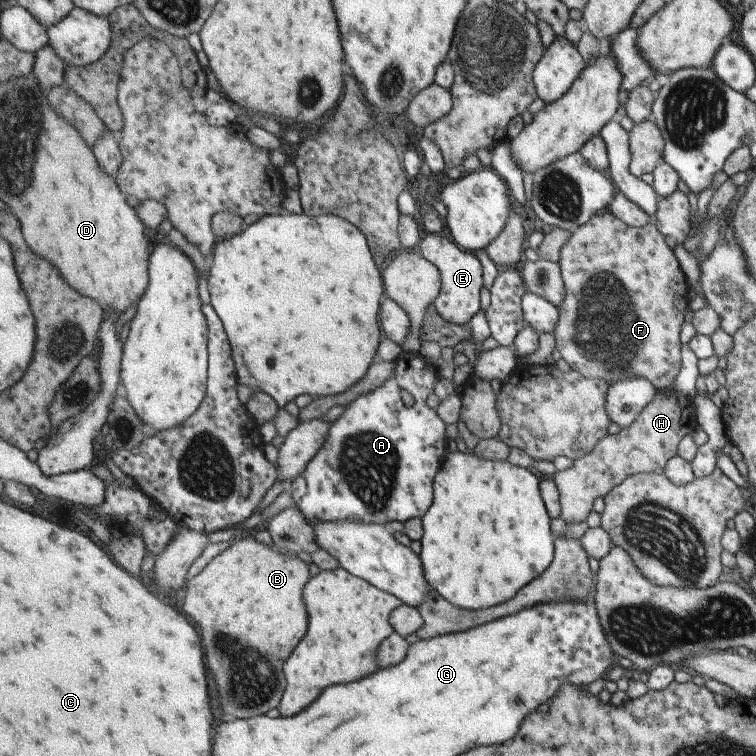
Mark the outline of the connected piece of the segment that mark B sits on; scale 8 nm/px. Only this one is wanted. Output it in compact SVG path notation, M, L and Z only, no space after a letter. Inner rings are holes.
M249 532L243 533L243 540L237 537L229 550L216 556L188 581L183 610L197 620L197 628L205 636L209 668L217 680L221 706L227 714L251 718L279 706L287 688L283 664L309 628L303 590L311 578L309 565L301 558L283 554L274 544L261 544Z

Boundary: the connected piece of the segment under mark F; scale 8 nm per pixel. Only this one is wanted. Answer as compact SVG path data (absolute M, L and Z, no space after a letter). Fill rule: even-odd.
M613 213L611 214L598 214L593 216L589 222L586 222L583 226L580 226L576 231L573 232L573 238L563 246L563 250L561 251L561 260L560 265L562 268L563 278L567 288L567 298L563 300L563 304L561 304L560 308L560 323L557 324L556 331L554 332L556 346L560 356L571 366L571 368L579 371L583 376L587 378L603 378L610 385L615 384L615 382L619 382L619 380L625 380L625 378L633 378L633 376L637 376L637 378L645 378L645 380L649 380L649 384L653 385L653 388L656 390L669 388L669 384L677 384L677 374L681 372L681 359L680 359L680 348L681 344L679 344L679 328L681 328L681 322L683 322L683 316L685 316L685 310L687 310L687 302L685 300L681 300L681 296L685 296L685 278L683 278L683 274L681 274L681 270L679 270L679 266L677 266L677 260L675 260L675 256L673 256L673 252L669 250L668 242L665 241L664 236L659 234L659 230L656 228L656 225L653 221L647 223L645 226L635 228L625 224L625 221L619 220L617 216ZM659 284L659 288L661 288L661 284L663 284L663 288L665 288L665 294L667 294L667 290L669 290L669 294L677 294L677 300L681 300L681 302L639 302L639 300L643 300L643 296L641 296L641 288L651 288L651 290L655 290L655 286Z

